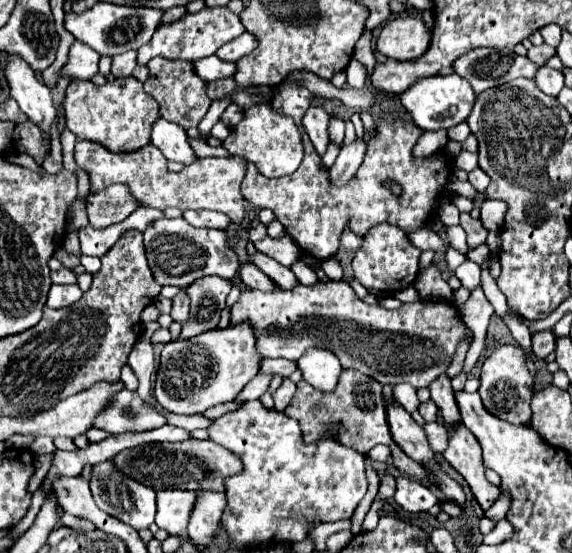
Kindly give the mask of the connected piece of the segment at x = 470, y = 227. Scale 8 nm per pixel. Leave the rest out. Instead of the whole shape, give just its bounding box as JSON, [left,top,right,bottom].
[461,214,489,248]

